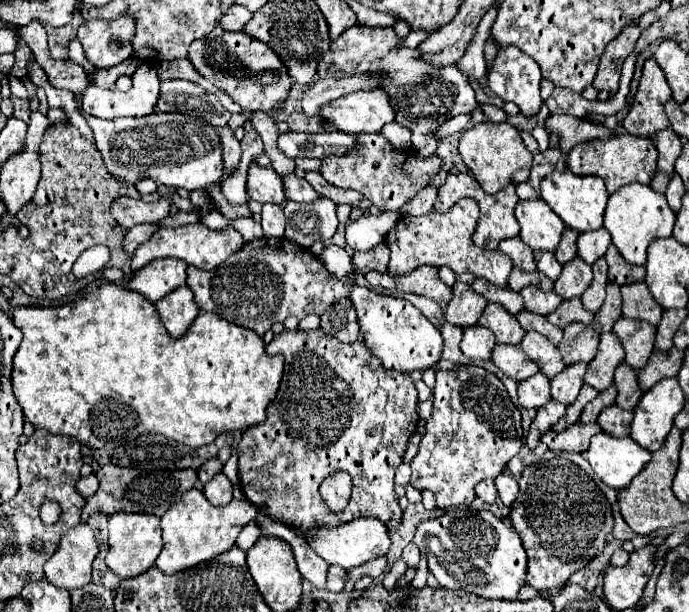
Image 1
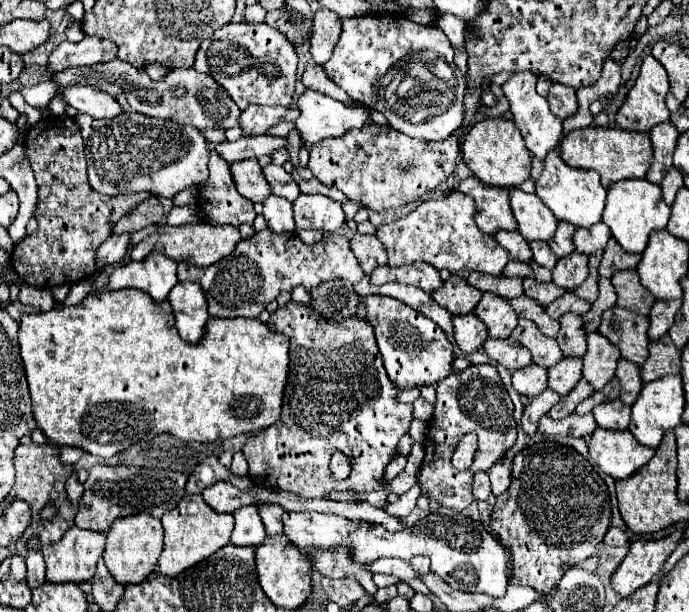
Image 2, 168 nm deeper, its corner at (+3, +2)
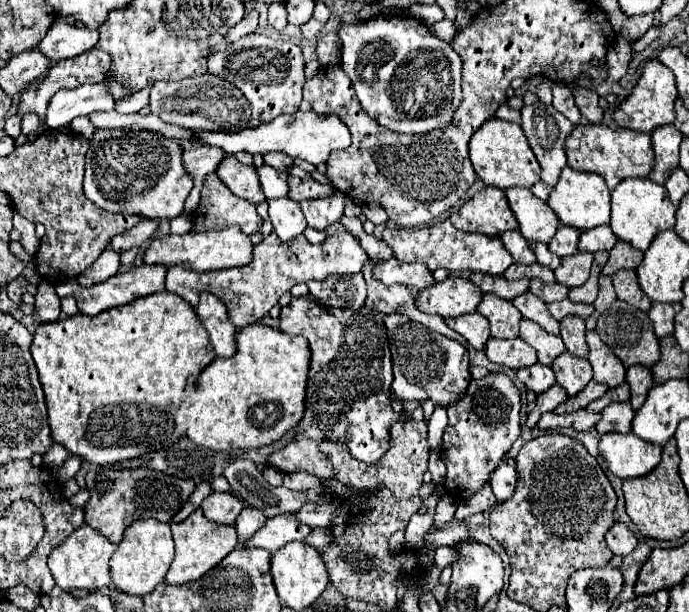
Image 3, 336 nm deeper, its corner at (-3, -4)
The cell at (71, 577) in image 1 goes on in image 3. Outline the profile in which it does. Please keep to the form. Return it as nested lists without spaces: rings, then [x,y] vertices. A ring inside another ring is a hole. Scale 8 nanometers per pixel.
[[[83,525],[77,531],[73,531],[49,555],[49,569],[53,573],[55,583],[63,591],[73,591],[73,589],[97,591],[97,589],[105,589],[111,583],[111,577],[109,577],[109,557],[113,555],[113,551],[115,551],[115,545],[107,537],[101,537],[97,531],[93,531],[91,527]]]

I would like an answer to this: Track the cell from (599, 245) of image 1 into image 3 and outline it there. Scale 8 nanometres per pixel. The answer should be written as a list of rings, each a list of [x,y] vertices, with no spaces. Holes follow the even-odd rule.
[[[609,225],[603,227],[593,227],[581,233],[579,239],[579,251],[581,253],[597,253],[597,251],[611,251],[617,243],[615,233],[611,231]]]

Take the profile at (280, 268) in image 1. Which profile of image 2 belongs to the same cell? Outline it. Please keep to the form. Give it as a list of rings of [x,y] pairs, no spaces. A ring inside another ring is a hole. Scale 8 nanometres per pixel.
[[[271,229],[239,241],[237,249],[215,265],[177,265],[177,279],[181,283],[193,281],[203,287],[211,317],[259,317],[265,305],[271,299],[277,299],[279,293],[291,291],[297,285],[313,289],[319,283],[335,277],[347,277],[351,283],[365,277],[365,271],[343,235],[329,235],[313,245],[305,245],[295,233],[273,233]]]

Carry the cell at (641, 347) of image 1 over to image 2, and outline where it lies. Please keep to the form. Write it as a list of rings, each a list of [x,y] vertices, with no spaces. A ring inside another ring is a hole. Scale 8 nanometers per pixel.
[[[613,305],[601,315],[601,325],[599,333],[607,337],[619,351],[621,357],[635,363],[643,365],[649,355],[649,319],[645,315],[637,315],[625,307]]]

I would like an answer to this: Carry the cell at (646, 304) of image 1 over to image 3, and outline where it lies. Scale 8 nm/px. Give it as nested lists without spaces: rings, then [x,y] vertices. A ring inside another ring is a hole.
[[[617,271],[613,275],[613,287],[617,293],[617,299],[631,303],[633,307],[639,307],[641,311],[649,311],[651,309],[651,299],[643,293],[643,289],[639,287],[639,279],[635,271]]]

